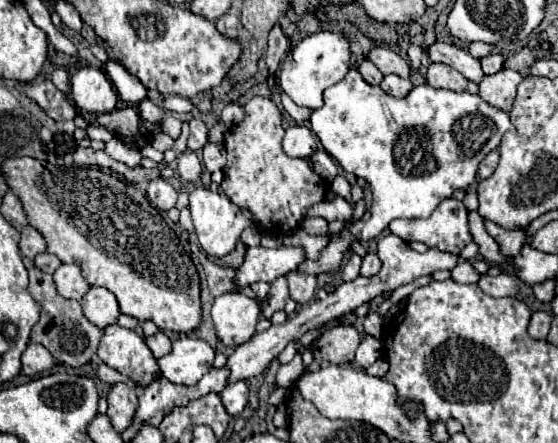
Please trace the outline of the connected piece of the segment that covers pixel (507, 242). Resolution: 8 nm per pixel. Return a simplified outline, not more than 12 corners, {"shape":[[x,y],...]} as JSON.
{"shape":[[484,220],[506,258],[516,256],[528,240],[522,228],[504,230]]}

